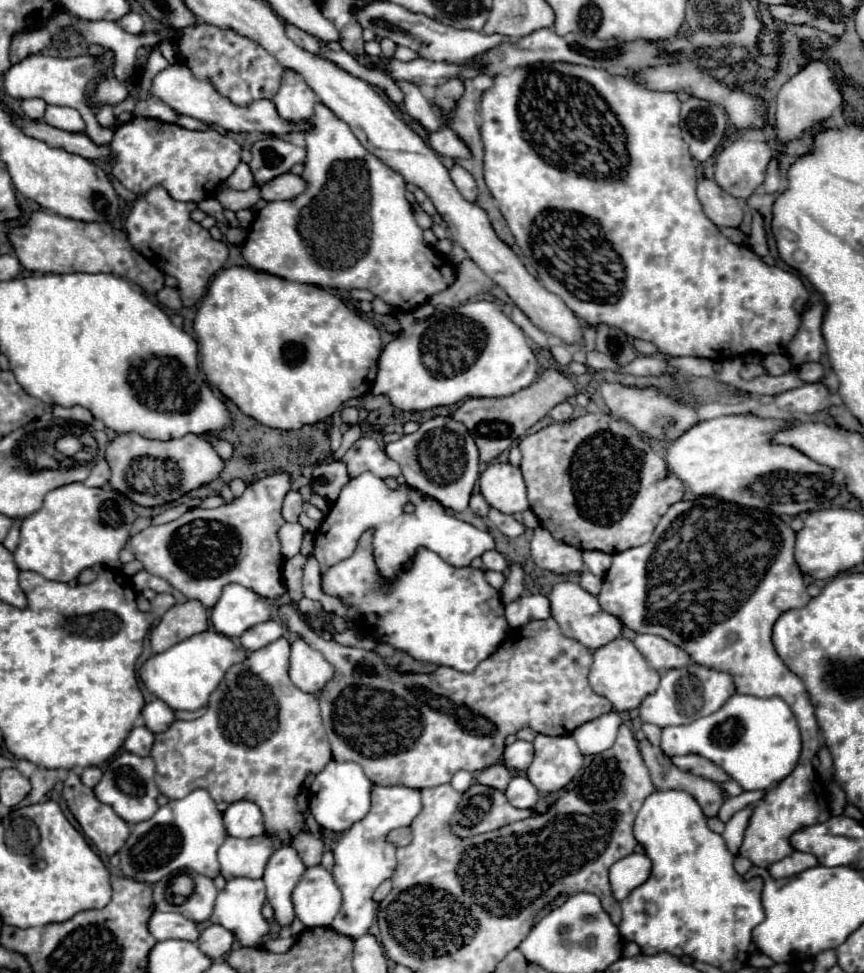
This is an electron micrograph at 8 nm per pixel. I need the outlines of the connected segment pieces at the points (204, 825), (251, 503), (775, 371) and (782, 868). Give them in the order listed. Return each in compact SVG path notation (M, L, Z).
M198 788L180 800L170 800L160 806L152 818L134 824L130 838L118 852L120 868L124 876L150 884L180 870L194 870L208 878L216 878L220 874L216 852L224 838L226 830L222 824L222 812L218 812L210 794Z
M288 474L268 476L264 480L250 484L246 492L240 498L232 500L230 504L222 504L220 508L214 510L194 508L174 522L162 526L148 526L128 542L128 548L136 556L136 560L140 560L146 570L150 570L150 574L158 574L160 578L166 578L186 598L200 600L206 608L212 608L218 602L222 588L230 582L242 584L264 598L278 598L284 592L282 572L280 572L284 558L280 554L276 532L284 524L280 508L288 490L290 490Z
M770 354L770 356L766 356L764 358L764 368L766 368L766 372L768 374L772 374L772 376L778 376L778 374L782 374L782 356L778 354Z
M792 852L790 856L774 862L768 870L774 878L788 878L788 876L794 876L802 870L808 870L808 868L814 868L818 866L818 860L814 854L808 854L808 852Z

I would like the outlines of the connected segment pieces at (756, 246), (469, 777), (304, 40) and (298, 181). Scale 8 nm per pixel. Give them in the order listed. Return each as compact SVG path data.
M754 212L754 218L752 218L752 232L748 236L748 246L758 256L768 254L768 240L766 240L766 230L764 230L764 220L762 220L762 216L758 212Z
M460 770L460 772L456 772L452 776L452 782L450 784L452 784L452 788L456 792L466 792L474 784L474 774L472 772L466 772L466 770Z
M286 24L286 34L288 34L288 38L290 38L296 46L304 48L304 50L306 50L306 52L310 52L310 54L320 56L318 40L316 40L312 34L308 34L308 32L304 32L304 30L298 30L298 28L296 28L296 26L292 26L292 24Z
M286 172L260 186L260 196L264 200L290 200L296 198L304 190L304 186L306 182L302 182L302 176Z

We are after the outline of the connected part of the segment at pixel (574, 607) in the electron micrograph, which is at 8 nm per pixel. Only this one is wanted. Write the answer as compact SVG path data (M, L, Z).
M558 582L552 588L548 598L550 598L550 606L552 606L552 618L562 628L562 634L578 640L586 648L596 650L596 648L604 646L606 642L612 642L614 638L618 638L620 632L622 632L622 622L616 616L604 612L602 606L598 604L598 598L594 594L586 592L580 584Z

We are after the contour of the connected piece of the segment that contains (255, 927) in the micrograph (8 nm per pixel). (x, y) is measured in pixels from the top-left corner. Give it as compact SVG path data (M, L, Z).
M232 878L226 882L226 888L218 892L216 906L212 912L210 922L220 924L226 930L230 930L240 946L260 948L264 942L270 940L270 924L262 916L262 906L266 902L266 890L262 880L250 880L250 878Z

